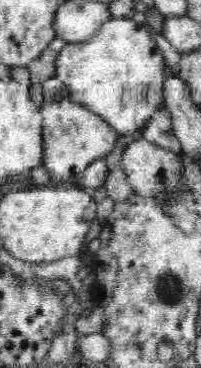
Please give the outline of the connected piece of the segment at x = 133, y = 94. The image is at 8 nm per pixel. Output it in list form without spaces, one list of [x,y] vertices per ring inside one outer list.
[[[119,16],[106,21],[98,32],[83,42],[66,44],[56,59],[55,76],[65,85],[65,94],[110,124],[120,135],[130,135],[143,129],[147,121],[158,111],[165,99],[165,59],[156,46],[151,31],[145,24],[138,25],[132,18]]]

